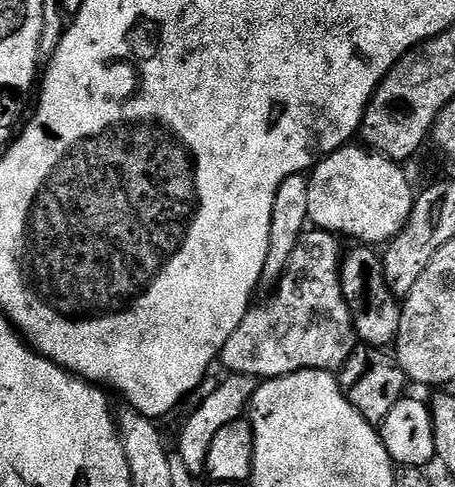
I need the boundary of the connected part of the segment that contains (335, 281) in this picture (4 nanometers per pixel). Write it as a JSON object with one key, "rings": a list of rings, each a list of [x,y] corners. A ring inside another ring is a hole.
{"rings":[[[313,227],[302,233],[295,251],[291,251],[285,274],[270,292],[274,293],[266,301],[258,300],[249,306],[247,315],[243,315],[243,323],[235,327],[235,335],[231,335],[222,347],[219,361],[226,365],[230,374],[242,373],[256,379],[268,379],[286,377],[295,371],[308,369],[340,370],[355,347],[351,311],[343,299],[341,286],[341,244],[342,238],[328,233],[326,229]]]}

